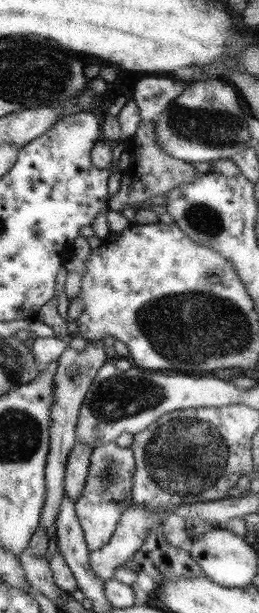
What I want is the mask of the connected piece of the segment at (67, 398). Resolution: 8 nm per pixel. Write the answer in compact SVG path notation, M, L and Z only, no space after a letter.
M103 340L89 342L82 353L68 350L58 360L57 372L53 380L53 405L51 405L51 421L49 421L50 445L45 465L45 501L39 521L39 526L45 528L49 539L57 535L57 514L65 495L64 479L68 457L77 441L76 428L81 404L85 401L87 391L99 369L107 360Z

